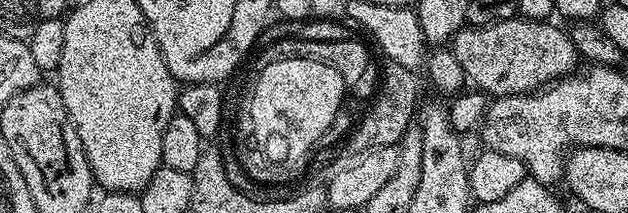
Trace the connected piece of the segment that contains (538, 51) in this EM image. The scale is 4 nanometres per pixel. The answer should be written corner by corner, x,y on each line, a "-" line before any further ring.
517,16
493,26
468,26
452,37
450,49
458,64
462,64
465,79
483,93
530,94
569,77
577,69
578,55
571,33
552,25
551,21
531,22

